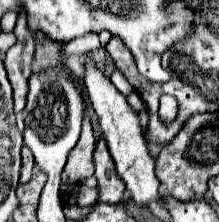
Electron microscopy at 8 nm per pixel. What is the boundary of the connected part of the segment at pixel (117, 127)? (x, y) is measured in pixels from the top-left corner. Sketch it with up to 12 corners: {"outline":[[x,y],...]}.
{"outline":[[87,56],[101,134],[137,204],[161,202],[137,112]]}

